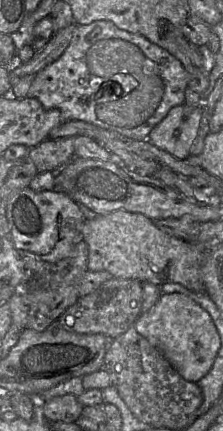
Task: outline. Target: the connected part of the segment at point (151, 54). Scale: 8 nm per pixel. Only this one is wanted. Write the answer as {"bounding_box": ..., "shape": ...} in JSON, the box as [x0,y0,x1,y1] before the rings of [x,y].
{"bounding_box":[27,20,189,141],"shape":[[[99,20],[89,25],[77,25],[64,53],[35,75],[27,98],[39,100],[47,110],[60,110],[65,122],[82,121],[133,140],[146,141],[153,128],[173,107],[185,104],[189,79],[182,63],[167,50],[140,34],[122,30],[110,21]]]}

